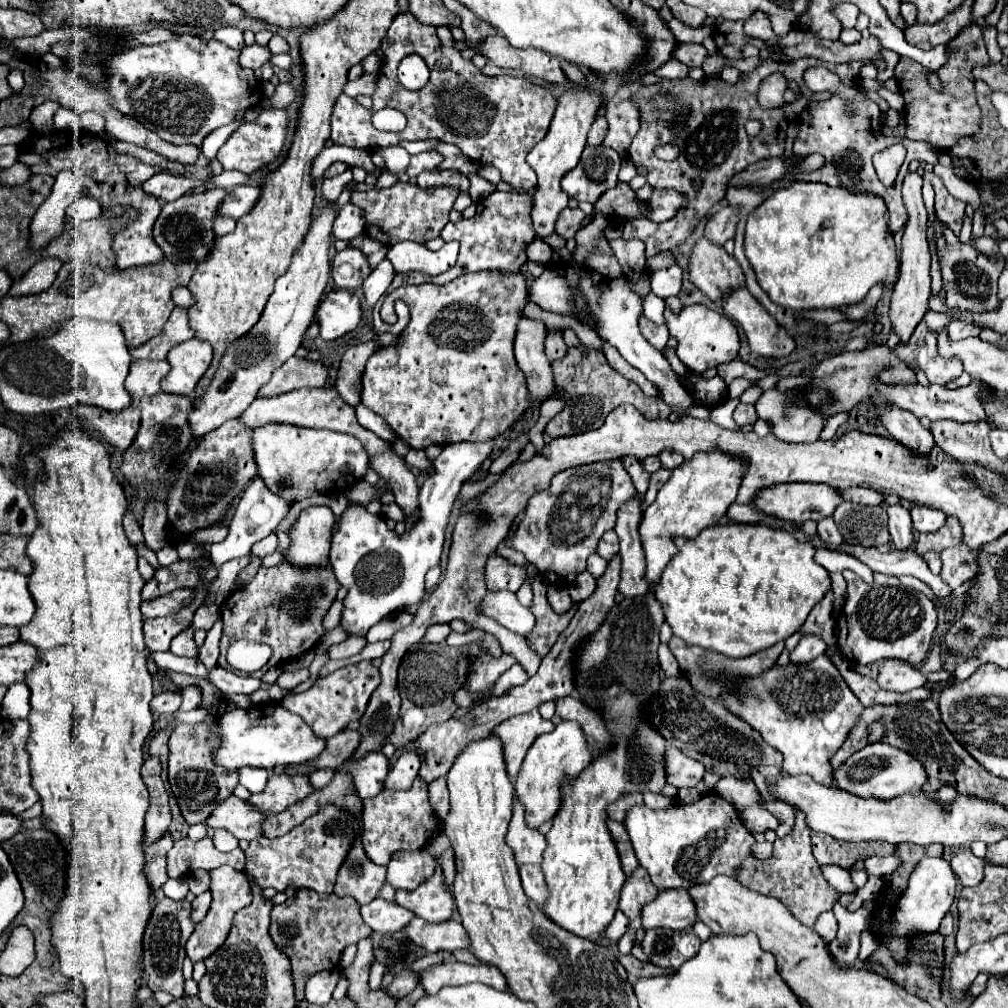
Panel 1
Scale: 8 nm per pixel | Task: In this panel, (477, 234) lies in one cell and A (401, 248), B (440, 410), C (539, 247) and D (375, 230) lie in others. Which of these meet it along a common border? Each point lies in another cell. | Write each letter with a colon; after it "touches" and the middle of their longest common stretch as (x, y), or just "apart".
A: touches (441, 272)
B: touches (457, 277)
C: touches (525, 247)
D: touches (443, 228)

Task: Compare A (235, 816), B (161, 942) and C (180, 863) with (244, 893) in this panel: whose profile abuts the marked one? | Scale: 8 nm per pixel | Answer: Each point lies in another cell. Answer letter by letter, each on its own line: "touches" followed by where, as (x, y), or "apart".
A: apart
B: touches (187, 940)
C: touches (229, 865)

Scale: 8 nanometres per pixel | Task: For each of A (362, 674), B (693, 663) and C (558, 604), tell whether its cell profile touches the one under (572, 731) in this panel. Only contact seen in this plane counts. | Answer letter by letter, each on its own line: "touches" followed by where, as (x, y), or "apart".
A: apart
B: apart
C: apart

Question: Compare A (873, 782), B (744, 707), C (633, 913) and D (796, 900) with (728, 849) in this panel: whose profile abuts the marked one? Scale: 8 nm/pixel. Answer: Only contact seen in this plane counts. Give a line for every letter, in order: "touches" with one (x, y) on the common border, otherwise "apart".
A: apart
B: apart
C: touches (650, 877)
D: touches (741, 866)

